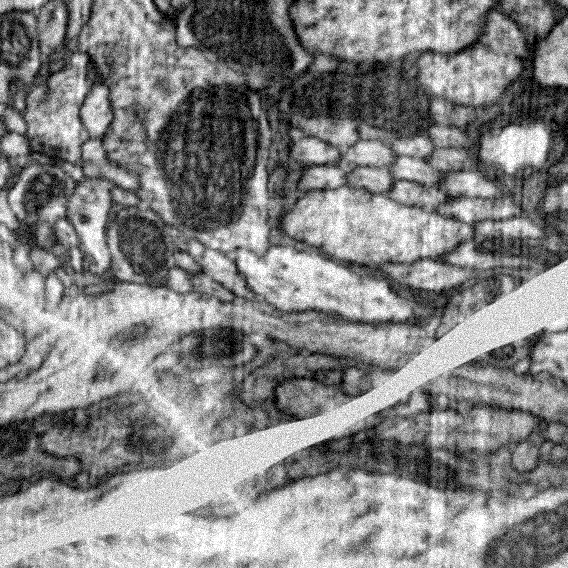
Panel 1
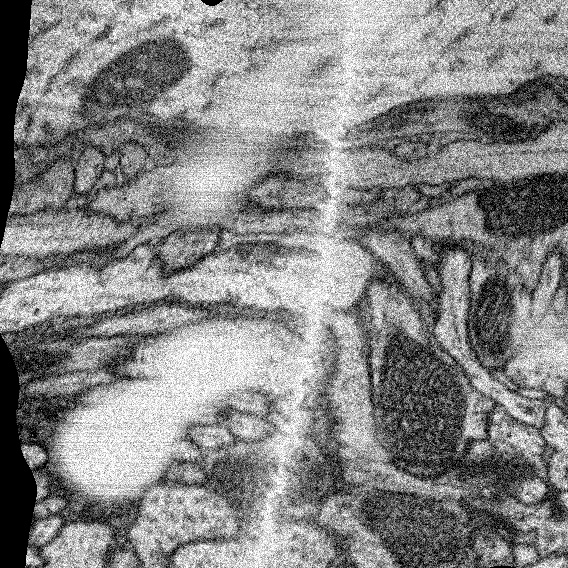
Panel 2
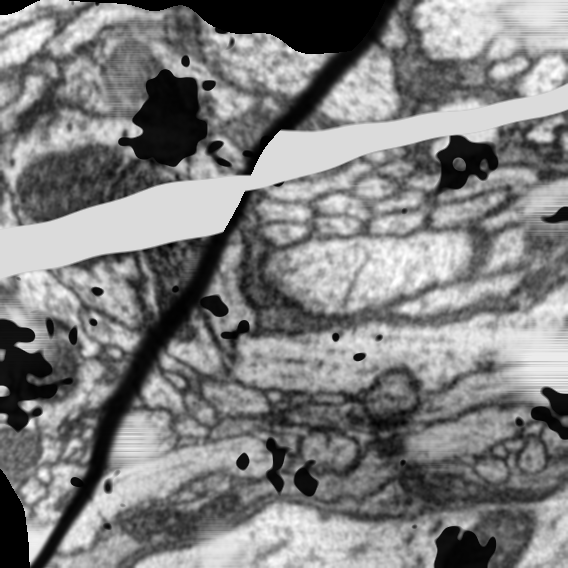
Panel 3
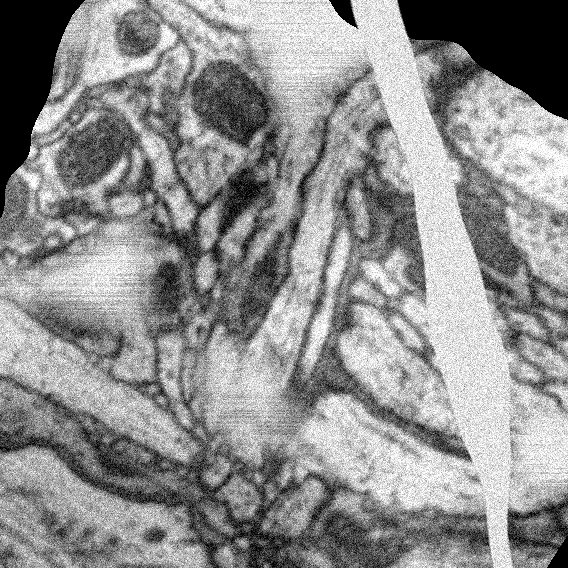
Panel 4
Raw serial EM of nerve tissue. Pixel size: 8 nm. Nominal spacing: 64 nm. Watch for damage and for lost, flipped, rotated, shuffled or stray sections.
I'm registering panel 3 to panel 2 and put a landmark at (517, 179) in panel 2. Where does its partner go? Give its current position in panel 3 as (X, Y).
(111, 471)

